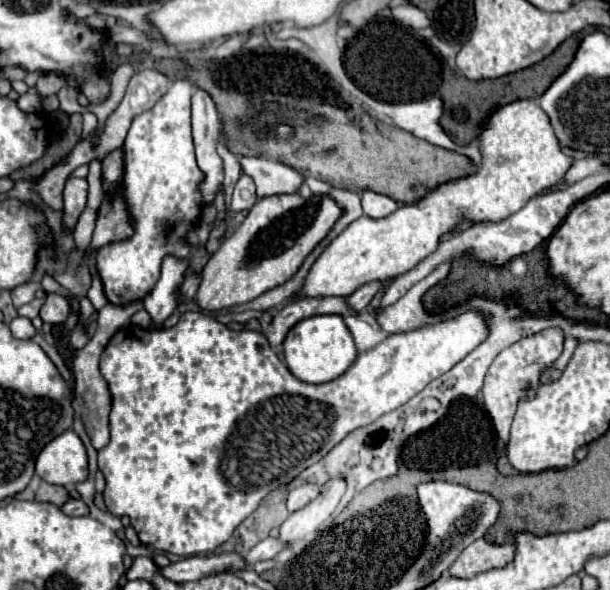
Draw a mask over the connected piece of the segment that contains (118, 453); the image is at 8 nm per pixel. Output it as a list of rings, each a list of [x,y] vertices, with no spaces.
[[[189,311],[189,313],[181,315],[181,319],[175,327],[169,327],[169,329],[143,329],[143,327],[137,327],[137,325],[123,327],[121,331],[117,331],[113,335],[113,339],[109,341],[109,345],[105,347],[105,351],[101,355],[101,375],[109,383],[109,393],[111,393],[111,413],[109,413],[111,441],[105,449],[99,451],[99,469],[105,475],[103,499],[105,499],[107,513],[113,515],[113,517],[127,515],[131,519],[133,529],[139,535],[139,541],[143,545],[149,543],[151,549],[175,553],[179,557],[211,553],[219,545],[229,541],[229,537],[243,523],[243,519],[247,519],[271,491],[291,483],[295,477],[299,477],[299,473],[303,469],[307,469],[307,467],[315,465],[319,459],[323,459],[351,431],[355,431],[359,427],[365,427],[365,425],[373,423],[375,419],[379,419],[381,415],[385,415],[385,413],[401,407],[403,403],[407,403],[413,395],[423,391],[427,383],[431,383],[433,379],[447,373],[455,363],[459,363],[467,353],[471,353],[485,337],[487,337],[485,319],[479,313],[469,311],[469,313],[463,313],[455,319],[441,321],[437,325],[425,325],[423,329],[415,329],[415,331],[409,331],[409,333],[389,335],[385,341],[375,345],[371,351],[361,353],[355,359],[355,363],[341,377],[337,377],[329,383],[311,385],[311,383],[303,383],[303,381],[299,381],[297,377],[291,375],[291,371],[271,351],[263,333],[231,331],[229,327],[225,327],[223,323],[215,321],[213,317],[209,317],[205,313],[191,313]]]

